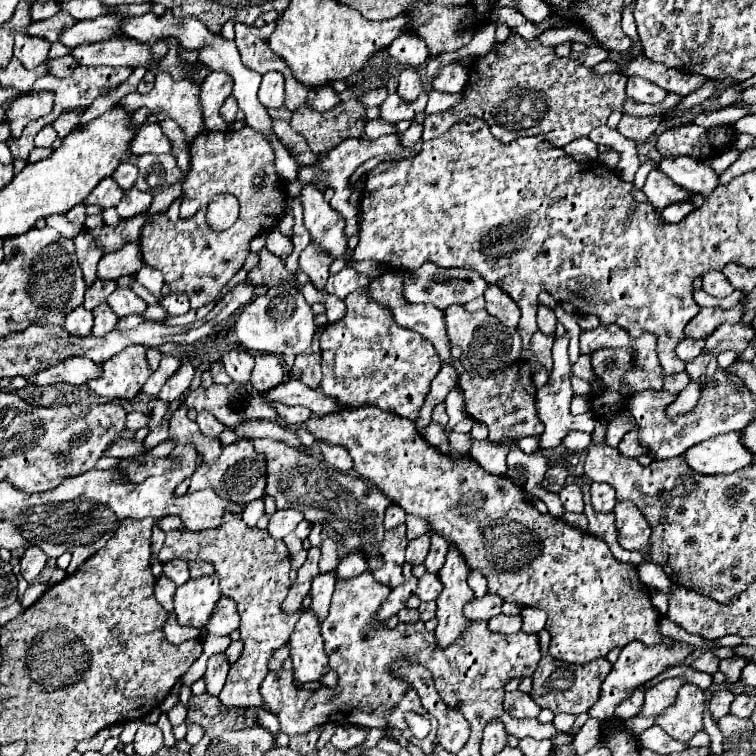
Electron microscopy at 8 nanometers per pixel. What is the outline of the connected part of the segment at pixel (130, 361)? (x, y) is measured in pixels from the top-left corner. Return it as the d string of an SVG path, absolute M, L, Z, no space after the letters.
M140 345L126 347L112 359L102 363L102 375L88 381L88 387L108 401L134 399L150 377L146 349Z

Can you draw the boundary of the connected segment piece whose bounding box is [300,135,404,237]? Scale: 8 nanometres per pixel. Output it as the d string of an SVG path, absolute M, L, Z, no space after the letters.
M384 135L380 139L346 139L344 143L340 143L336 149L332 149L328 155L324 157L318 157L318 165L312 165L312 167L302 167L300 169L300 179L304 183L314 182L318 178L318 171L326 171L328 173L328 185L334 187L334 200L330 201L330 205L333 209L338 211L341 215L344 215L345 219L345 233L347 237L358 234L360 228L359 209L349 203L350 193L348 193L348 179L352 177L352 173L368 159L372 157L378 157L378 155L394 155L394 153L402 153L402 145L398 143L398 135Z

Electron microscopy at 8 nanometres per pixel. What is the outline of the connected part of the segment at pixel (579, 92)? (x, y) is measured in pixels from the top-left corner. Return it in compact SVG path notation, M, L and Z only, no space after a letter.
M510 33L506 41L496 41L488 55L472 61L470 77L458 103L446 111L426 115L422 141L440 137L454 123L472 115L484 119L492 135L504 143L526 135L546 135L554 147L566 147L604 125L610 113L624 111L626 79L622 73L594 75L580 61L558 57L554 47L526 43L518 33Z

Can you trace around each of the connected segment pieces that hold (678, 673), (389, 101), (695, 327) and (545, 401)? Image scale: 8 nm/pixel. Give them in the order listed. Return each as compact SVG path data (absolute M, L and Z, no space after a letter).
M681 665L666 669L654 679L647 681L643 685L641 685L640 688L648 690L657 683L673 677L684 677L684 679L686 679L688 683L695 684L702 690L707 689L708 687L710 687L711 683L713 683L713 678L711 675L696 671L691 666L686 667Z
M422 91L422 95L418 95L418 99L412 101L412 103L404 103L404 99L400 99L398 93L392 93L380 105L380 109L382 109L380 119L390 121L390 123L398 123L402 119L414 119L416 113L424 111L426 101L428 101L428 91Z
M744 299L734 305L732 309L724 311L720 307L708 307L708 309L700 309L700 313L688 323L688 327L684 329L686 337L692 339L702 339L712 335L712 331L716 331L722 323L740 323L740 319L744 317L746 309L744 309Z
M566 333L564 337L556 337L554 339L554 347L552 347L552 359L554 359L554 367L550 373L550 381L538 389L538 417L542 421L542 425L546 427L544 433L538 437L538 449L556 449L562 439L570 433L570 431L590 431L592 433L592 423L596 423L596 419L592 419L592 413L584 413L584 415L572 415L570 413L570 401L572 401L572 387L570 387L570 377L572 377L572 363L568 359L568 343L570 343L570 335Z

